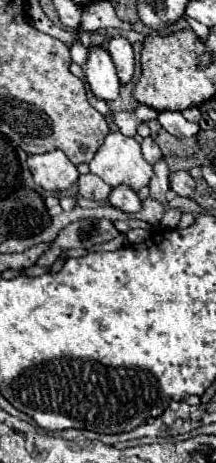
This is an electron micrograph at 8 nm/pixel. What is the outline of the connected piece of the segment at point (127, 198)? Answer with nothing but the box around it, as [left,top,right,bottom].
[108,185,142,213]

